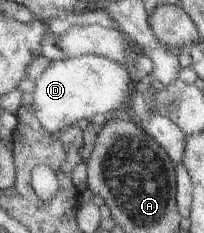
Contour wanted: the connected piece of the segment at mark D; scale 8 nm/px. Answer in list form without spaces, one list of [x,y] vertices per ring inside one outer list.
[[[95,54],[50,61],[49,66],[34,79],[30,106],[40,126],[53,133],[76,124],[80,119],[90,121],[96,113],[107,115],[129,104],[134,92],[130,81],[123,64]]]

